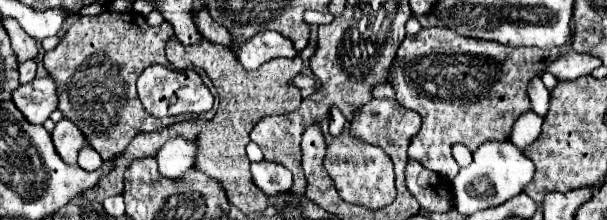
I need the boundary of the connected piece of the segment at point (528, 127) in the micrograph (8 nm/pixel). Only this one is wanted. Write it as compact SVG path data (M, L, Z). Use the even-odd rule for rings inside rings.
M526 112L524 116L520 116L520 120L516 122L516 128L512 128L512 136L510 140L520 146L520 148L526 148L528 144L532 144L540 132L542 132L542 122L544 118L540 118L538 114L534 112Z

